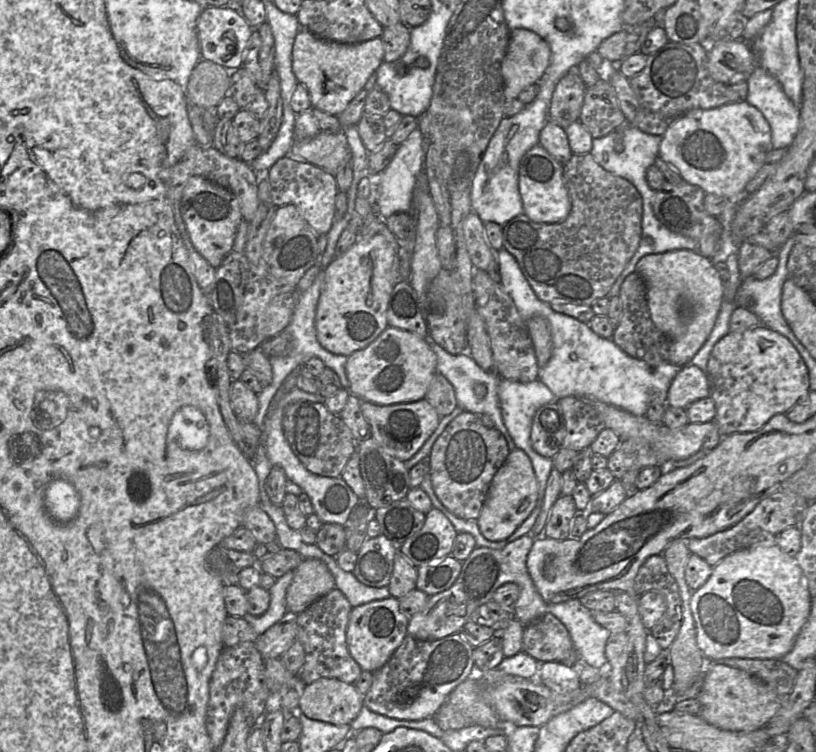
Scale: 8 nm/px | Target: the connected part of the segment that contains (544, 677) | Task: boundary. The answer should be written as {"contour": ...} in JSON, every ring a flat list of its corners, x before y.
{"contour":[[558,662,542,663,537,679,559,694,572,692,582,685,576,668]]}

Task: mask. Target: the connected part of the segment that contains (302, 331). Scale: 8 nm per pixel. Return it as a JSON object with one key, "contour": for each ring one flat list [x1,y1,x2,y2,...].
{"contour":[[322,268,321,271,317,274,313,283,310,285,310,287,307,288,305,291,299,292,297,304,291,317,291,321,289,325,283,330,287,331,291,336,291,340,293,343,293,348,291,352,283,357,269,357,270,363,272,365,273,378,272,382,268,386,265,386,263,390,258,394,259,409,253,421,253,423,255,423,256,426,261,430,261,434,263,433,264,429,263,423,265,420,265,415,267,412,269,412,269,405,272,398,274,397,286,377,295,369,300,368,300,365,306,362,311,357,317,357,321,359,326,367,332,369,338,375,342,387,346,389,349,388,349,382,346,376,346,363,348,360,348,356,336,355,329,352,321,346,317,339,315,317,324,278,325,272,324,268]]}

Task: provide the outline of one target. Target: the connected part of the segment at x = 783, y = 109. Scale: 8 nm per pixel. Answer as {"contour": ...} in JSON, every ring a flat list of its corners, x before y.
{"contour":[[760,65,747,83,746,101,766,118,771,129,773,149,787,149,799,130,800,108,787,97,779,81]]}

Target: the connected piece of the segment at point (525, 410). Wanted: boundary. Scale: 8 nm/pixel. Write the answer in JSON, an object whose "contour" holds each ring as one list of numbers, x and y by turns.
{"contour":[[502,379,498,386,498,399,503,422,514,441,516,448,523,450,531,460,533,470,538,483,538,499,543,505,546,485,552,469,553,459,538,454,531,446,530,435,532,421,536,411,543,405,557,401,558,399,551,390,539,379,529,383]]}

